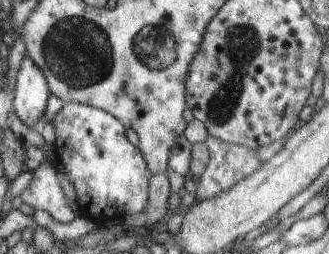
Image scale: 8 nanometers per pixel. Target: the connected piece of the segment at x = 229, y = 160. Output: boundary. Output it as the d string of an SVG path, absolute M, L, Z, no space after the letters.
M209 136L204 142L208 149L209 161L204 172L196 179L196 191L194 195L199 200L204 200L222 191L227 191L244 179L246 175L251 175L252 171L256 171L260 167L260 160L256 156L256 149L248 149L244 145L235 145L232 143L220 142L220 139Z

